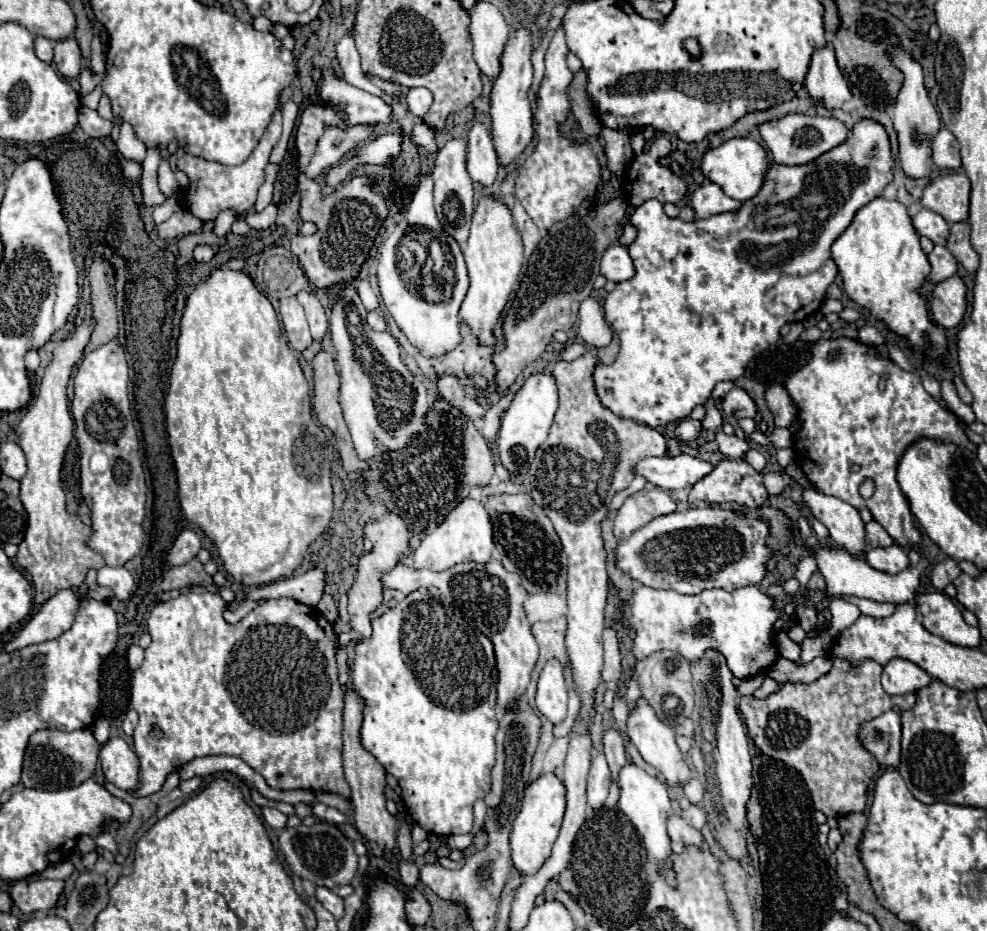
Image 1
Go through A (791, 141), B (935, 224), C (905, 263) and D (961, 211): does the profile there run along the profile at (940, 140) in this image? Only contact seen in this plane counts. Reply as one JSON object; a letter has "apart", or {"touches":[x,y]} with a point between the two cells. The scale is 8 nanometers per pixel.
{"A":"apart","B":"apart","C":"apart","D":{"touches":[950,170]}}

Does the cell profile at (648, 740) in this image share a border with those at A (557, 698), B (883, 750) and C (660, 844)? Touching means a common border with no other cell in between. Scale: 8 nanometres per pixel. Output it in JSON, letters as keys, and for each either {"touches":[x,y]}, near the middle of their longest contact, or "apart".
{"A":"apart","B":"apart","C":{"touches":[663,781]}}

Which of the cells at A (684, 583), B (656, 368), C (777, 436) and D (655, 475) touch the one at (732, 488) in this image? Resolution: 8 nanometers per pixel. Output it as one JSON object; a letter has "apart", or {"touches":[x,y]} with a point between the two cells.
{"A":{"touches":[745,510]},"B":"apart","C":"apart","D":{"touches":[704,476]}}

